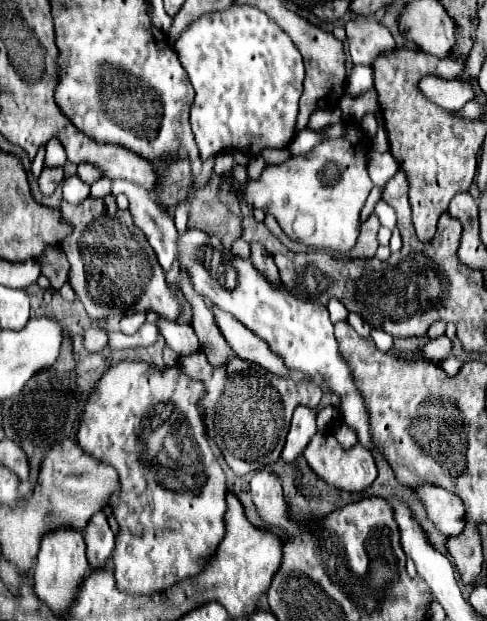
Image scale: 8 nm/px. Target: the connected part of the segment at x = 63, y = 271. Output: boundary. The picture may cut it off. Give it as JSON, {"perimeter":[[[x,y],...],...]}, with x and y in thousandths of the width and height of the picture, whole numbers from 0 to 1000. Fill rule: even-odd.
{"perimeter":[[[101,396],[92,409],[80,412],[84,441],[101,448],[105,464],[121,467],[142,451],[142,422],[121,396]]]}

